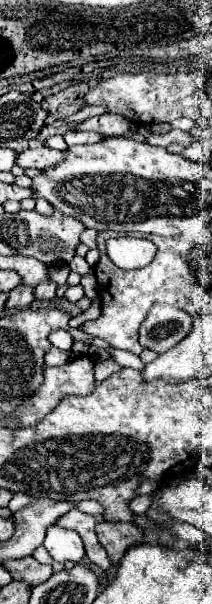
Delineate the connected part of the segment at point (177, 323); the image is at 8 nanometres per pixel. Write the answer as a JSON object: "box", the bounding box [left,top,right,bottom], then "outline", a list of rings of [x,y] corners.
{"box":[140,305,192,353],"outline":[[[154,305],[140,327],[140,345],[154,353],[164,353],[182,341],[192,329],[192,319],[172,305]]]}

